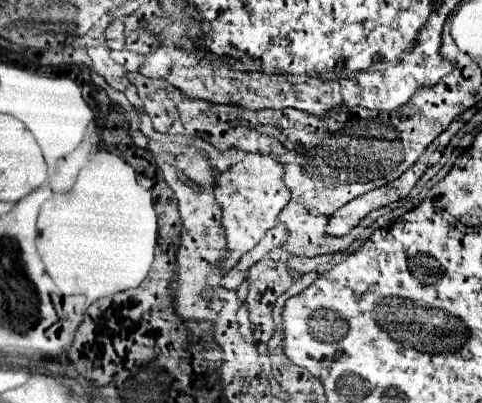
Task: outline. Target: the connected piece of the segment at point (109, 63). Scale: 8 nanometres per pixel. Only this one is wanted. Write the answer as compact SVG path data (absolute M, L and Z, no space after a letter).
M97 45L97 47L91 47L87 49L87 55L91 57L93 61L93 69L117 91L123 91L127 95L127 99L131 101L131 105L141 111L141 101L137 97L137 89L133 89L133 85L129 83L129 79L125 77L125 69L115 63L111 57L109 57L109 49L105 45Z

